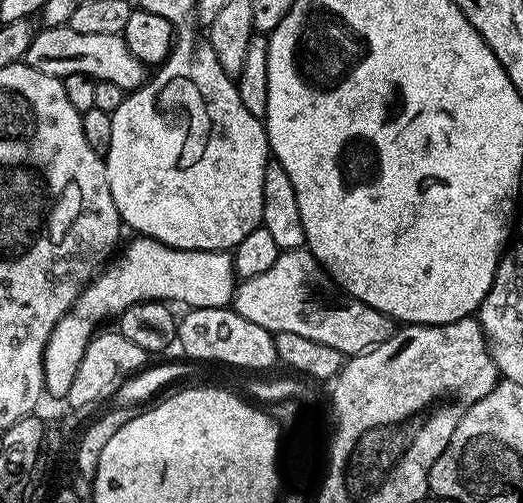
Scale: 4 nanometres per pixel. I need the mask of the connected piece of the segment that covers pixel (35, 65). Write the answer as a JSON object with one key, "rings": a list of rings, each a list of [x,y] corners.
{"rings":[[[51,25],[34,32],[33,42],[27,47],[23,61],[35,71],[43,71],[43,75],[62,79],[67,75],[87,75],[94,82],[115,83],[126,91],[138,89],[147,80],[147,66],[127,51],[122,34],[83,35],[68,25]]]}

